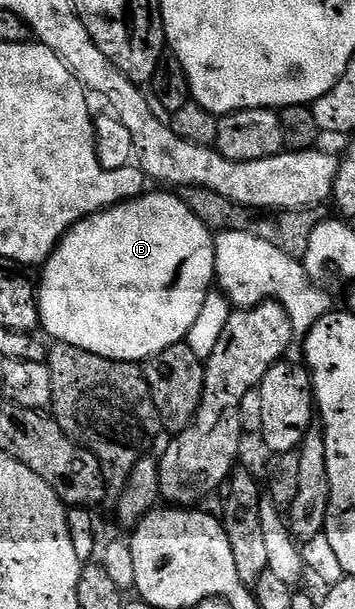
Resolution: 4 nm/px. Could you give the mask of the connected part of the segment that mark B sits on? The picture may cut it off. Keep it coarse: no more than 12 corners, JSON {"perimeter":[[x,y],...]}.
{"perimeter":[[146,192],[77,222],[40,329],[144,363],[185,342],[214,235]]}

